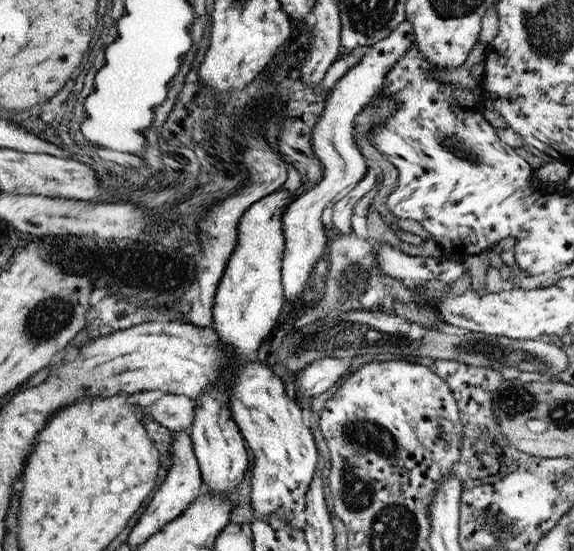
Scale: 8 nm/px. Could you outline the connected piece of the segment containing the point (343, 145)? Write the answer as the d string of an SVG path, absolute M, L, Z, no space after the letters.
M407 19L399 25L384 40L369 46L366 56L351 68L343 78L331 89L325 101L325 108L315 124L312 135L312 150L315 156L325 167L323 179L314 188L305 191L297 202L285 211L284 219L284 286L286 307L298 306L297 297L301 297L303 290L309 283L309 273L313 271L315 263L321 259L321 255L327 249L327 237L323 231L323 223L319 213L329 201L335 197L341 199L349 193L358 181L361 181L369 168L369 163L360 153L359 146L355 142L354 125L355 117L364 111L381 93L383 83L387 81L388 69L406 54L415 39L415 30Z

